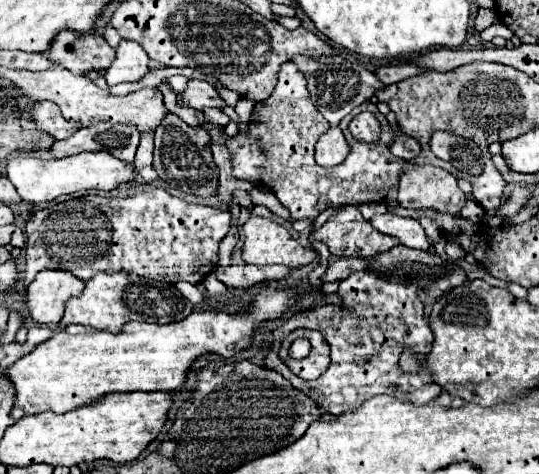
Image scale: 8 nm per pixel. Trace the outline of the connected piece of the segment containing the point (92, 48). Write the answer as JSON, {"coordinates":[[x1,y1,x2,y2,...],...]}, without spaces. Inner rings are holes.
{"coordinates":[[61,30,57,38,53,38,45,56,51,64,59,64,81,76,97,68,107,70,115,58,115,50,97,30,85,34]]}

